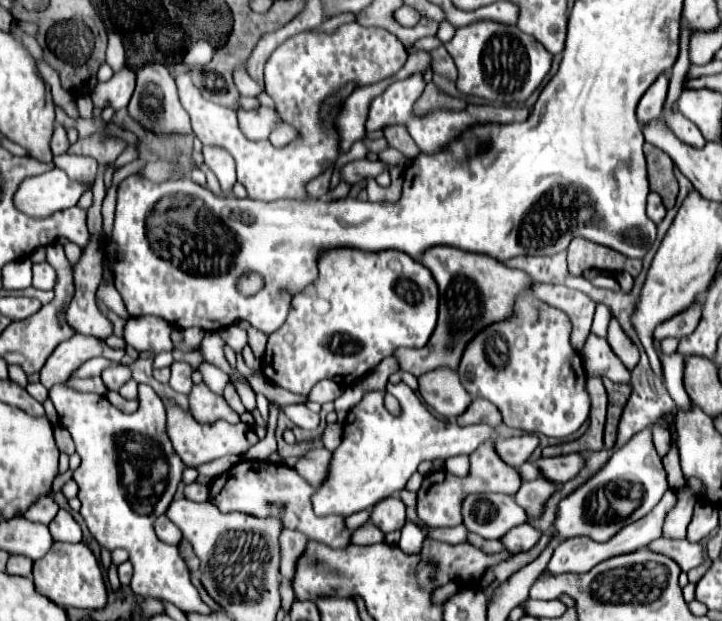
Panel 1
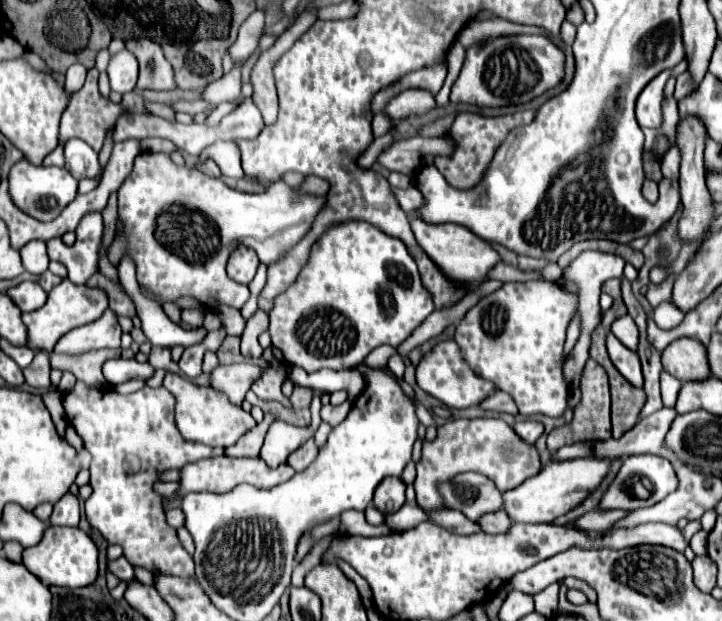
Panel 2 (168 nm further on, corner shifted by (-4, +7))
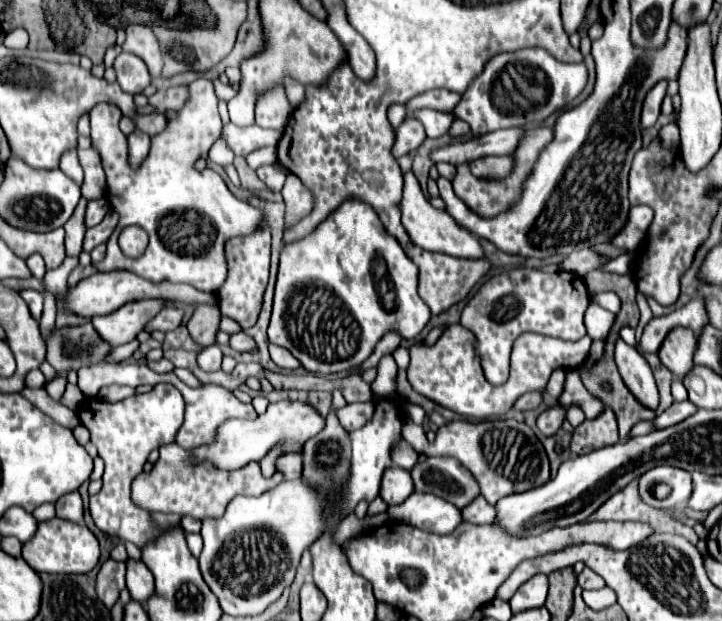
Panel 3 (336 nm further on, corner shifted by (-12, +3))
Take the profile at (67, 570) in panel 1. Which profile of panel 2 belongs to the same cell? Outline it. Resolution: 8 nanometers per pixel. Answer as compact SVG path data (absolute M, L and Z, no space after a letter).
M50 524L36 546L24 548L22 564L46 586L88 586L88 582L94 582L98 576L98 548L80 528Z

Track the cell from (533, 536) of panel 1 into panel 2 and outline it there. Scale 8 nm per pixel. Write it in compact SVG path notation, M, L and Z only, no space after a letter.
M496 510L496 512L484 514L484 516L478 520L478 524L480 524L480 528L482 528L484 532L488 532L488 534L500 534L500 532L508 530L512 522L510 522L508 514L504 514L504 510Z

